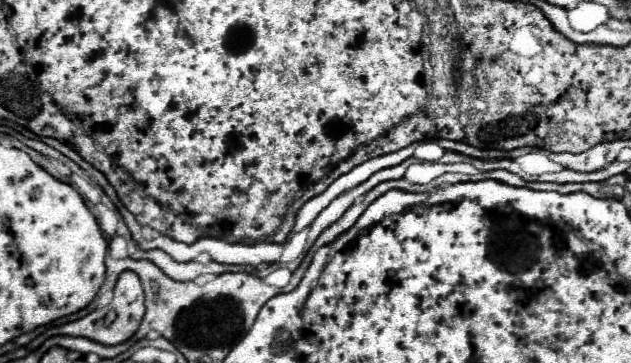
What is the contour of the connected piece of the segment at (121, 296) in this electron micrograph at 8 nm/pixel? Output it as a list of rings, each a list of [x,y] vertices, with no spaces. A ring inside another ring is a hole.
[[[124,271],[118,277],[118,283],[114,287],[114,299],[110,301],[110,305],[106,305],[102,309],[96,309],[96,311],[88,313],[86,317],[82,317],[78,321],[70,321],[70,323],[46,329],[42,335],[36,337],[36,347],[40,347],[48,337],[54,337],[54,335],[76,335],[76,337],[86,337],[86,339],[98,341],[102,345],[118,345],[118,343],[128,341],[138,331],[138,325],[140,325],[142,317],[144,317],[142,283],[140,283],[140,279],[134,271]]]

